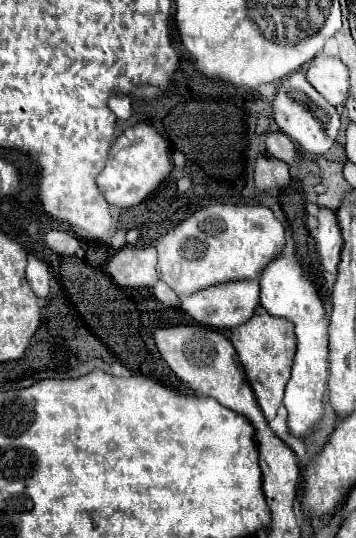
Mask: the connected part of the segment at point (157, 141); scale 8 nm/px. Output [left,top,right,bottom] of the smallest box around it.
[96,123,174,207]

